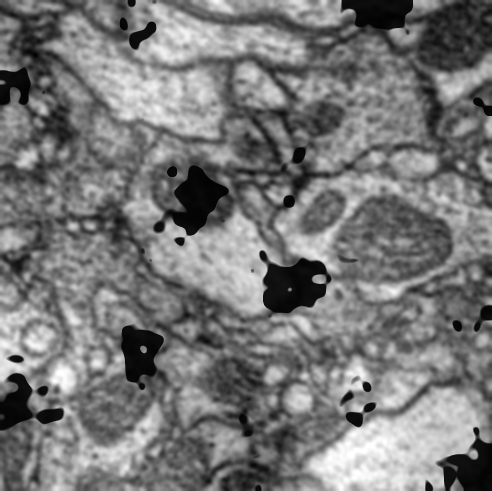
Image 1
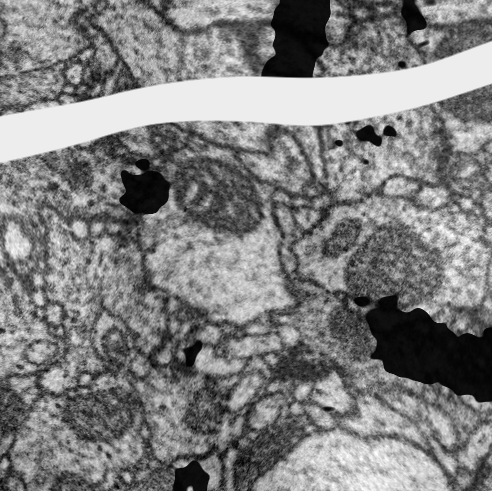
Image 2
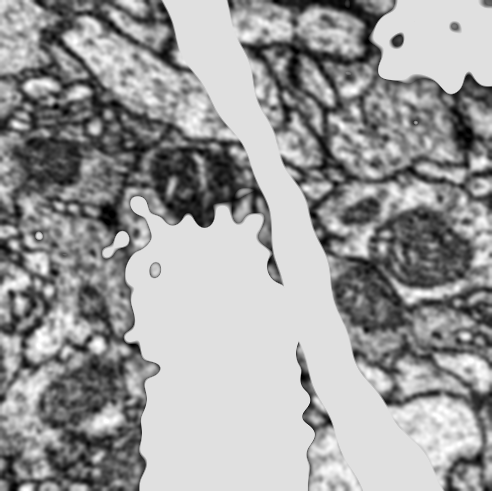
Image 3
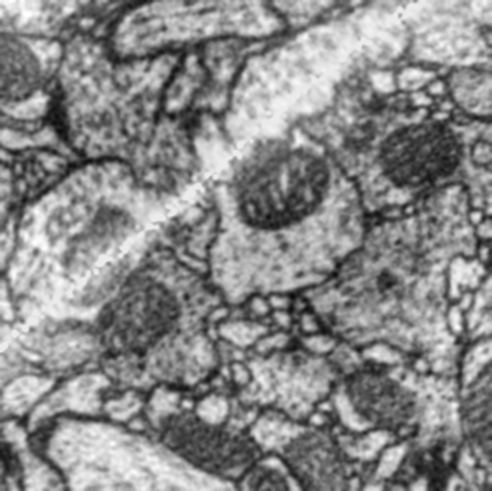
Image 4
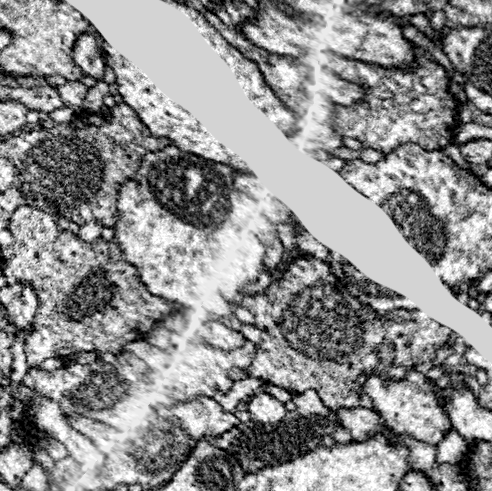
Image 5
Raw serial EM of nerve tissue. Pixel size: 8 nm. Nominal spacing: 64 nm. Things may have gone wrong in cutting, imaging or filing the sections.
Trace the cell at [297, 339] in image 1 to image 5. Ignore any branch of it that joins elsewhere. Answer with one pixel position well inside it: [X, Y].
[220, 336]

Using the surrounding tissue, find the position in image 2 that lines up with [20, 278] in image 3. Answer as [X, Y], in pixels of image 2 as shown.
[36, 330]

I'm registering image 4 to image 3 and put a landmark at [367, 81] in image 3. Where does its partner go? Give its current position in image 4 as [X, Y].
[133, 75]

